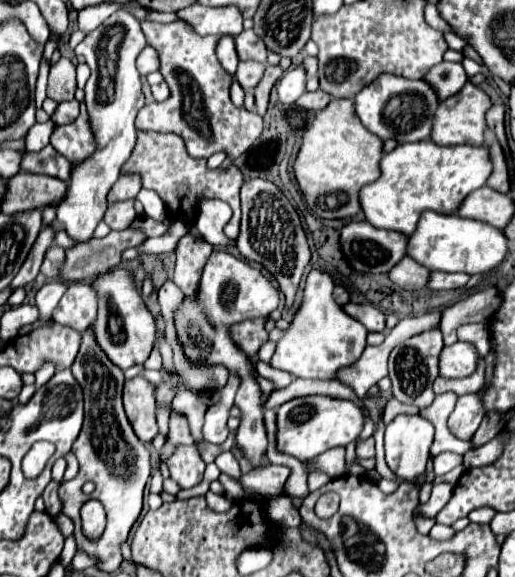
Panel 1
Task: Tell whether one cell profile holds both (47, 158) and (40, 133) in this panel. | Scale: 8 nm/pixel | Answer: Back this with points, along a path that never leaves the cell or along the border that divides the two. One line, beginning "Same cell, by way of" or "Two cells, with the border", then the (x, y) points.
Two cells, with the border (23, 150), (37, 153), (39, 150), (42, 150), (45, 146), (47, 146), (47, 144), (50, 143)

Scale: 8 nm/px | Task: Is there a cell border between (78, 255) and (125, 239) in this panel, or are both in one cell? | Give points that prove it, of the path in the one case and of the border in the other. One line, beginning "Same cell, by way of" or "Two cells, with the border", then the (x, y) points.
Same cell, by way of (101, 245)

